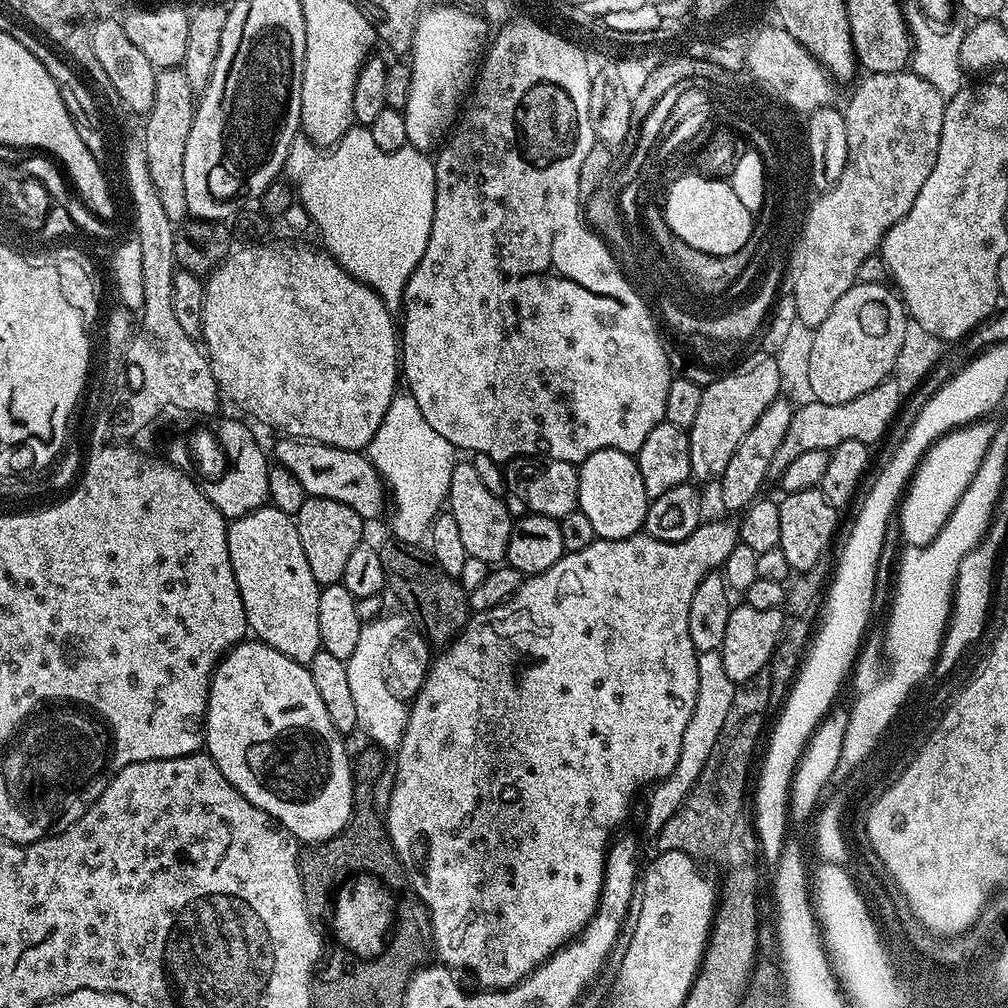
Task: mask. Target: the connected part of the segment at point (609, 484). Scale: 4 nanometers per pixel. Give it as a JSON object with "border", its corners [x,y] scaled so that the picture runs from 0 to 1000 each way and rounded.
{"border":[[[608,444],[585,450],[574,461],[575,499],[574,507],[585,514],[592,533],[596,536],[616,536],[632,531],[639,523],[645,494],[641,490],[641,478],[637,478],[634,459],[624,449]]]}

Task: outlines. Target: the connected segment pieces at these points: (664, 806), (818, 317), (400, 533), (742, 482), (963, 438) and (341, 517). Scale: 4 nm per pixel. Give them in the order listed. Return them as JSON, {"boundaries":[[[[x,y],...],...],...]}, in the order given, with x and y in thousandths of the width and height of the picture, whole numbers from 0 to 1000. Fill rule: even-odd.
{"boundaries":[[[[713,646],[695,647],[692,650],[692,692],[688,696],[688,704],[685,708],[685,716],[681,716],[681,724],[677,728],[677,744],[673,748],[673,756],[662,774],[656,774],[646,783],[647,791],[643,794],[643,807],[639,810],[639,821],[646,827],[654,827],[657,819],[661,819],[664,812],[679,801],[679,794],[686,788],[698,761],[706,750],[708,740],[712,736],[712,728],[716,728],[716,716],[720,716],[720,708],[724,704],[724,696],[728,696],[730,679],[720,669],[720,661],[716,661]]],[[[894,69],[892,71],[867,71],[856,76],[858,79],[849,87],[849,92],[841,101],[841,107],[836,108],[837,120],[839,121],[839,137],[835,140],[836,146],[841,146],[841,160],[836,160],[835,166],[832,168],[829,184],[820,188],[806,202],[806,207],[802,210],[802,215],[798,218],[798,228],[793,231],[792,236],[796,240],[796,244],[787,249],[784,259],[784,276],[786,272],[786,286],[784,292],[790,297],[790,316],[804,326],[810,326],[815,319],[819,319],[819,312],[823,312],[823,308],[827,308],[827,300],[831,300],[831,296],[835,296],[835,292],[839,292],[839,288],[843,288],[846,282],[850,281],[853,265],[861,258],[861,253],[868,251],[876,237],[878,231],[886,226],[892,218],[901,211],[903,204],[907,204],[907,196],[911,196],[911,188],[915,188],[915,181],[919,181],[919,177],[923,177],[923,169],[927,165],[927,149],[931,149],[931,141],[935,137],[935,121],[937,120],[937,105],[938,97],[935,93],[931,93],[931,89],[927,89],[927,85],[923,85],[923,81],[916,79],[909,71],[904,69]],[[907,123],[907,155],[905,155],[905,145],[903,141],[897,141],[895,145],[885,147],[891,143],[891,137],[887,139],[887,131],[893,129],[903,129]]],[[[394,391],[366,438],[363,451],[387,489],[387,500],[393,503],[389,508],[390,533],[397,538],[420,537],[430,514],[441,503],[446,470],[454,457],[453,445],[419,415],[419,407],[415,407],[415,399],[407,391]]],[[[771,395],[760,403],[756,415],[746,418],[744,431],[736,435],[732,446],[724,454],[724,462],[712,474],[714,480],[714,496],[722,504],[737,506],[755,491],[754,483],[758,480],[762,468],[767,467],[766,455],[772,450],[772,442],[780,435],[780,427],[784,427],[784,419],[788,410],[788,401],[782,395]]],[[[965,419],[959,423],[946,425],[934,433],[913,456],[891,504],[891,520],[899,540],[919,542],[933,529],[935,522],[940,517],[941,510],[952,497],[958,482],[974,461],[975,452],[983,442],[985,426],[971,425]]],[[[306,492],[300,498],[300,506],[296,506],[292,513],[296,534],[300,534],[300,546],[304,549],[304,558],[308,558],[308,569],[312,569],[314,579],[335,579],[340,576],[343,558],[347,554],[351,542],[359,538],[357,532],[363,523],[362,517],[350,504],[339,498],[331,498],[331,494],[319,494],[318,492]]]]}

